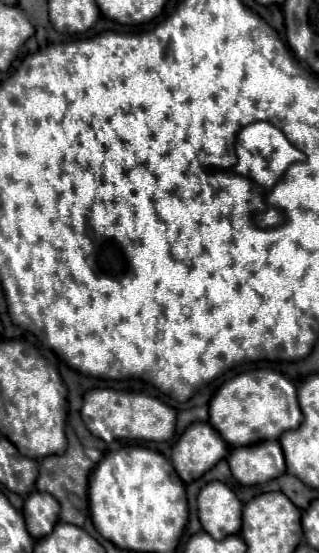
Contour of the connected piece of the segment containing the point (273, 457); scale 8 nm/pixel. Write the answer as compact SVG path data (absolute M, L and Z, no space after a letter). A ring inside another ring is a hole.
M262 441L258 445L236 447L226 461L232 469L234 479L242 485L266 483L286 471L278 441Z

